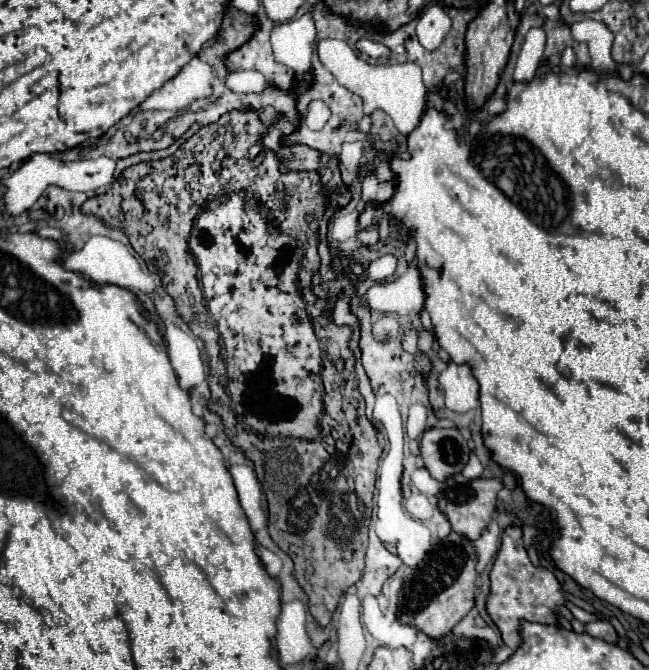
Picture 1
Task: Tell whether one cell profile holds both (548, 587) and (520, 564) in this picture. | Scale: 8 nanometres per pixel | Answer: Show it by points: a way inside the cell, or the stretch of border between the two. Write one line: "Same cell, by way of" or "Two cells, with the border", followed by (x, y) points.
Same cell, by way of (529, 584)

